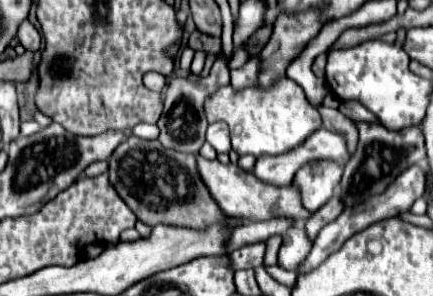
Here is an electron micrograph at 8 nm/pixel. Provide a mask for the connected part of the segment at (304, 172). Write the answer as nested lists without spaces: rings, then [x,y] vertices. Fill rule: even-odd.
[[[310,161],[294,177],[300,187],[302,205],[308,211],[318,211],[332,195],[334,187],[340,183],[344,171],[342,161]]]

